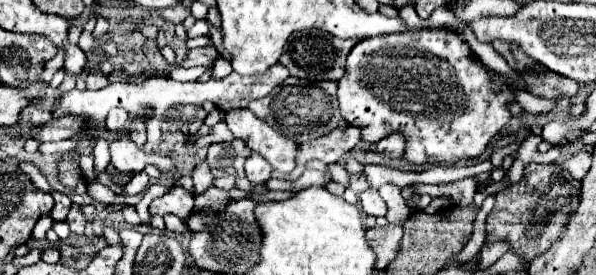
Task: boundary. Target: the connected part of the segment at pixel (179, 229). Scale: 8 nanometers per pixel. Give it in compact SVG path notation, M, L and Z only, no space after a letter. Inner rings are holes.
M166 214L164 216L165 228L176 233L183 233L186 230L186 223L184 220L176 217L173 214Z

